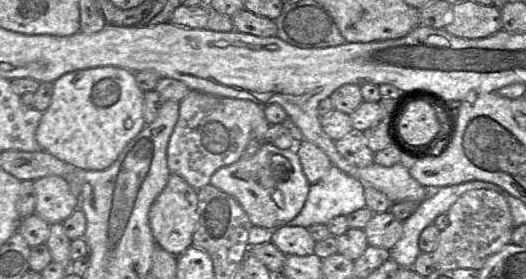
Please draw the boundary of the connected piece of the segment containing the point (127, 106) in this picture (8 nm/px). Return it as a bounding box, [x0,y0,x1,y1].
[36,67,145,170]

